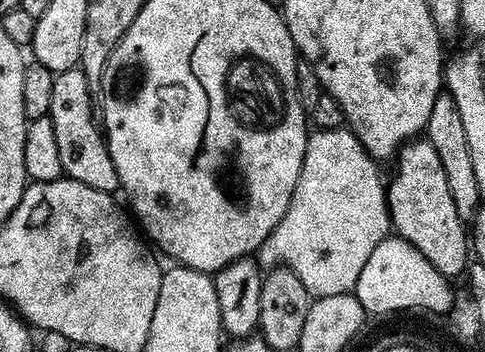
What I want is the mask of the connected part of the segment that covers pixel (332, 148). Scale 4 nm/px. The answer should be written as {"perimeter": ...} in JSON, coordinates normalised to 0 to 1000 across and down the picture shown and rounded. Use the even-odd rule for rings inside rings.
{"perimeter":[[[703,364],[699,369],[645,366],[635,384],[631,443],[623,466],[623,489],[614,500],[610,543],[606,545],[606,557],[598,557],[598,591],[590,591],[590,614],[581,614],[581,625],[569,639],[565,659],[557,659],[557,670],[548,670],[548,682],[534,705],[532,741],[538,759],[594,756],[614,784],[614,795],[623,795],[623,807],[631,807],[631,818],[645,849],[697,841],[699,835],[732,827],[738,784],[746,784],[746,761],[753,756],[755,739],[763,739],[763,716],[771,716],[771,705],[779,705],[786,682],[802,673],[804,665],[796,517],[794,509],[784,509],[784,483],[775,472],[781,472],[777,457],[759,440],[755,420],[738,398],[738,386],[730,386],[724,369],[715,364]]]}

